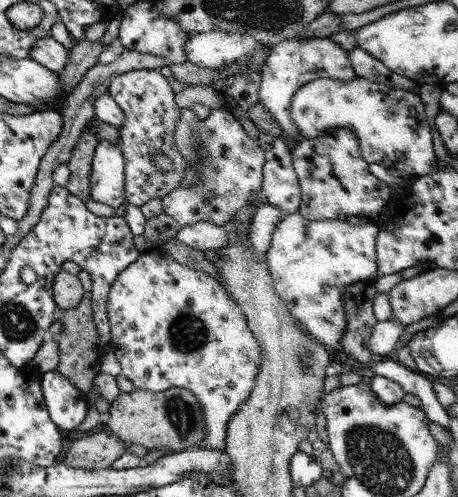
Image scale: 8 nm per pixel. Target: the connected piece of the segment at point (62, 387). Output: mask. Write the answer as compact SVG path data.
M56 370L41 374L39 381L43 402L53 424L71 432L87 414L86 396Z

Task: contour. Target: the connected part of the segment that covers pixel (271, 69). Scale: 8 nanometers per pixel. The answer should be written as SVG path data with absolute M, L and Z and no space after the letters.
M329 37L289 39L273 44L270 47L269 56L263 60L259 74L258 102L262 104L264 110L269 112L281 128L283 139L297 133L297 129L288 113L290 98L295 91L308 82L317 79L330 78L350 81L357 77L351 68L346 52Z

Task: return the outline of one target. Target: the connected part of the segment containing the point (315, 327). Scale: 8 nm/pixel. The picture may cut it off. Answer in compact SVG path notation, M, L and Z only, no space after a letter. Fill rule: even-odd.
M298 212L279 219L270 236L270 245L263 255L276 295L285 303L291 316L323 346L340 350L340 338L345 330L345 315L342 290L350 284L373 281L377 276L374 240L379 224L363 222L352 225L347 221L325 219L322 221L305 220Z

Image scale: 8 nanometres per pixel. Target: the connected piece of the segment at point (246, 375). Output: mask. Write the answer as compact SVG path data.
M161 246L141 253L128 267L118 272L115 280L109 287L106 301L105 301L106 317L108 322L108 329L110 332L111 349L114 352L117 362L120 364L120 372L129 379L135 389L161 392L166 391L171 387L179 387L190 390L193 396L199 401L200 409L203 411L204 427L206 428L206 435L202 442L195 447L189 449L199 449L205 447L208 449L224 450L226 437L226 424L231 414L236 411L236 408L247 398L251 392L253 379L258 371L260 361L260 350L251 331L247 328L244 316L241 314L239 307L233 302L230 296L227 296L225 289L221 286L219 281L216 281L207 273L203 271L194 271L189 267L183 266L170 258L170 255Z

